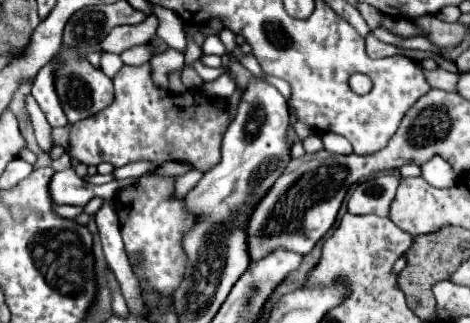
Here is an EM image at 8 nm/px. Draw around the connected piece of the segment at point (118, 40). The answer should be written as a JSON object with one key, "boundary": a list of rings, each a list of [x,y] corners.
{"boundary":[[[146,17],[138,25],[124,25],[124,27],[112,29],[100,47],[104,53],[120,55],[122,51],[126,51],[130,47],[144,45],[144,41],[148,41],[148,37],[154,37],[156,29],[158,29],[158,19]]]}

